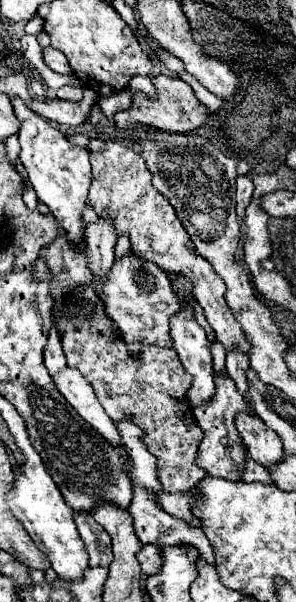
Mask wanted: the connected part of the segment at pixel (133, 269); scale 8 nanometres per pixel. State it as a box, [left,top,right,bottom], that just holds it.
[102,253,180,355]

